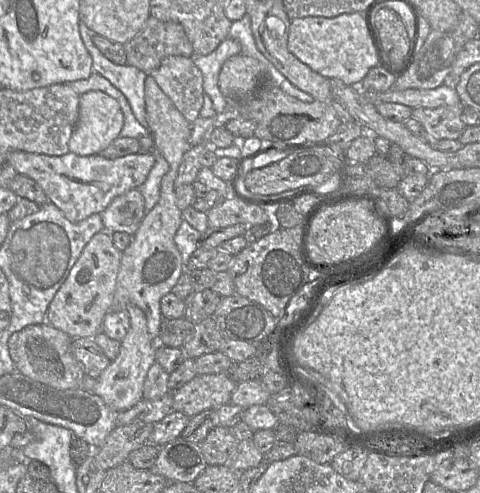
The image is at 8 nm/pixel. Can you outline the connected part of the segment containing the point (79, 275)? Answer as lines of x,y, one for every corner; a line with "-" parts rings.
103,229
90,239
49,304
46,322
72,339
93,338
101,331
103,319
111,309
122,254
115,247
111,234

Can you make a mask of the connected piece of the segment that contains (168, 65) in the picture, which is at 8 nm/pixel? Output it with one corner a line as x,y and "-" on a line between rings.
169,56
152,76
191,124
200,116
204,103
203,76
192,58

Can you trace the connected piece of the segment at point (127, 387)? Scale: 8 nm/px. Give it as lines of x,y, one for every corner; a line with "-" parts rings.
128,305
130,326
126,336
120,342
117,357
97,377
93,392
113,410
122,412
130,409
143,399
143,387
148,370
155,362
157,343
151,338
144,312
136,305

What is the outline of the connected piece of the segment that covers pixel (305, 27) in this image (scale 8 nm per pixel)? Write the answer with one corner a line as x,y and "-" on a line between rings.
364,11
345,13
334,18
309,16
292,19
288,34
288,49
298,60
323,77
338,79
352,87
358,87
368,71
378,65
377,54

